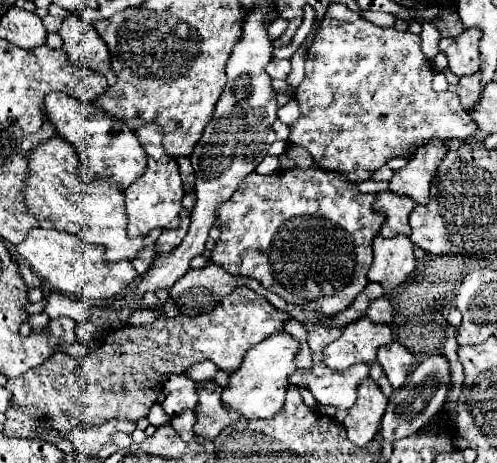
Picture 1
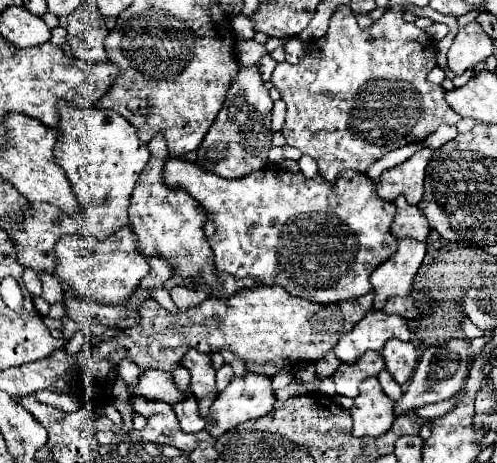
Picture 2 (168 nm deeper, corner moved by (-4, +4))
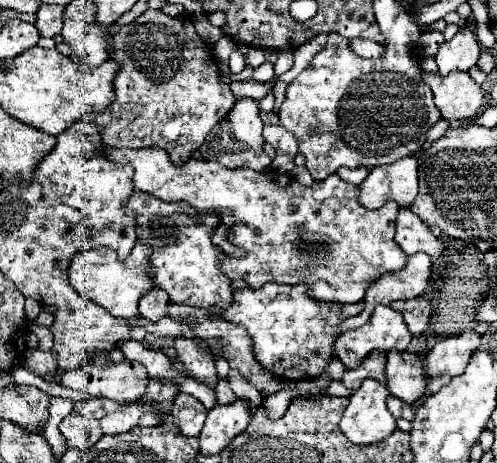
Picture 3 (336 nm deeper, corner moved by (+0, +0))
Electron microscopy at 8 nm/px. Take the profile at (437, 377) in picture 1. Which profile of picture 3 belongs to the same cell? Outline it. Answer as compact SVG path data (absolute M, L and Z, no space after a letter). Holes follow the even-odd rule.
M465 331L439 341L425 357L427 393L437 393L453 377L463 375L471 355L479 347L479 341L481 337L475 331Z

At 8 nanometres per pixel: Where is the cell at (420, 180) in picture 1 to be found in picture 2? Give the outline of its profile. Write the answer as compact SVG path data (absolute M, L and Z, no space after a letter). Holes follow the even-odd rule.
M423 147L405 163L385 169L377 181L377 195L383 201L395 201L403 195L411 205L417 205L423 197L425 167L433 155L433 149Z

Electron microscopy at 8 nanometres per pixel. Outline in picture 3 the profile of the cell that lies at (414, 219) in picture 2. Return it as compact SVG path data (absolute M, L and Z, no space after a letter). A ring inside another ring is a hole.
M401 209L397 215L395 241L407 255L423 251L431 257L439 257L443 249L441 241L431 233L431 229L409 209Z

